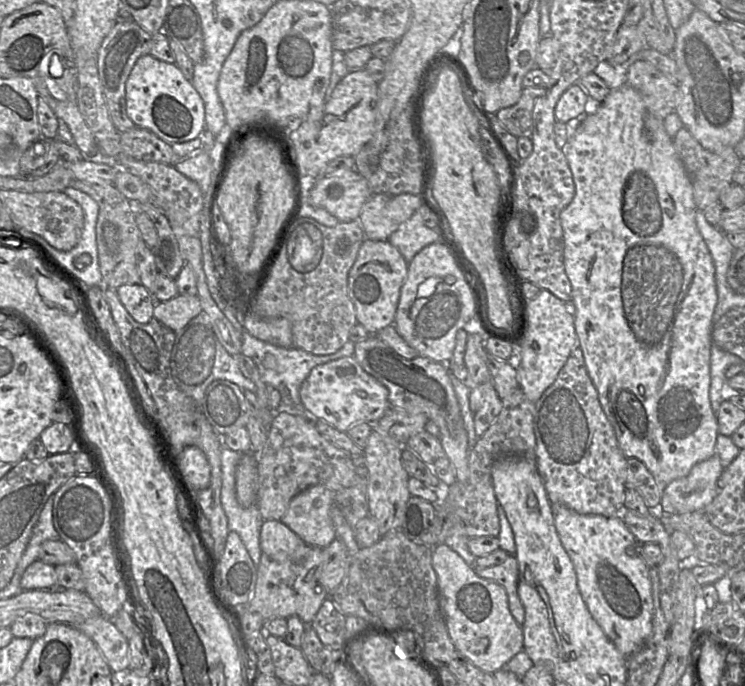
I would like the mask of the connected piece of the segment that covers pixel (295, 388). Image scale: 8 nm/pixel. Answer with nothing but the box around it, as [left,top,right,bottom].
[234,329,355,418]

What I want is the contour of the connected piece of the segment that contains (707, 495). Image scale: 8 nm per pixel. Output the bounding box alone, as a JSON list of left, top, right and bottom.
[655,454,724,515]

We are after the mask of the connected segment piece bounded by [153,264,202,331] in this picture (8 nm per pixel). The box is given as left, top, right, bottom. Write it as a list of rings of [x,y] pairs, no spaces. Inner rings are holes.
[[[184,265],[175,278],[178,295],[165,302],[156,302],[153,318],[174,331],[182,329],[202,312],[197,295],[197,277],[189,265]]]

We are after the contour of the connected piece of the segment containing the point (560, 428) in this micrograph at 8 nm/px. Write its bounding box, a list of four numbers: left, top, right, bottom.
[533,347,627,516]

